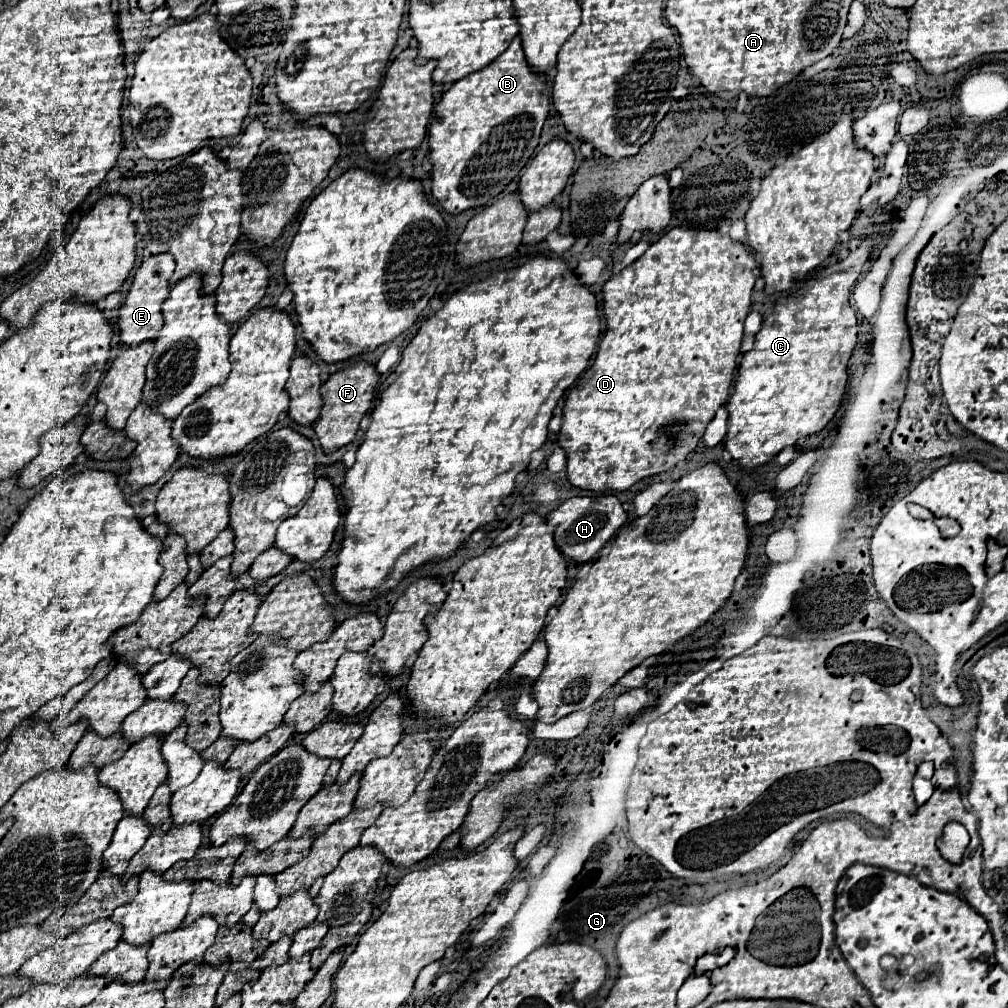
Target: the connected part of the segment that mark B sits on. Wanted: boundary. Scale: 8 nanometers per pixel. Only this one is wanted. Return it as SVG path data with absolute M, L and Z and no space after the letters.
M518 36L512 40L508 50L502 52L488 68L452 84L452 88L446 90L442 100L436 104L434 118L428 130L428 158L434 166L432 196L438 200L438 204L452 216L458 216L470 208L488 206L530 162L538 146L544 120L548 118L548 110L550 96L544 78L532 72L532 68L528 66Z

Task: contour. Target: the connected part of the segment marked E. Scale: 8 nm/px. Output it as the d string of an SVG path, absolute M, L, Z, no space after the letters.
M158 254L150 256L142 266L138 268L134 282L126 294L126 300L120 306L118 316L118 328L120 328L120 344L126 346L138 346L138 342L154 340L158 330L162 328L162 304L170 294L168 278L174 272L174 258L170 254Z

